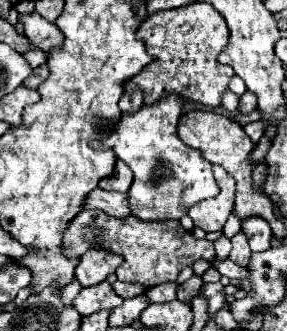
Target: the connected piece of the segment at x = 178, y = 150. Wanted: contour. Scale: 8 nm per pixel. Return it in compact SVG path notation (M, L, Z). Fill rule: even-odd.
M179 94L161 96L153 104L143 104L135 112L121 114L113 132L101 140L103 144L93 144L97 150L113 150L115 156L131 168L133 184L127 196L133 204L133 216L139 220L181 220L191 206L219 192L211 164L201 152L183 144L177 136L181 108L183 98Z

